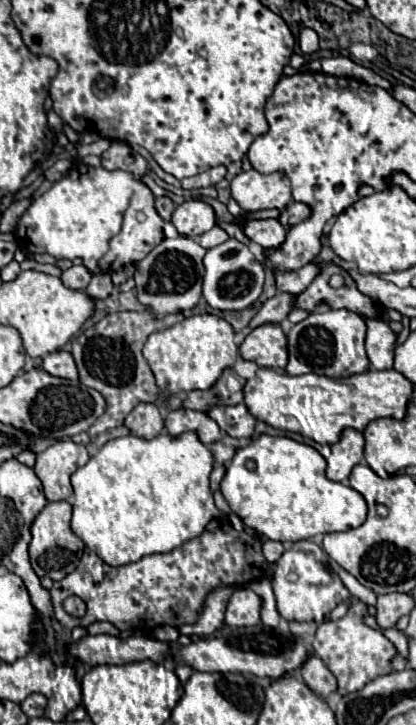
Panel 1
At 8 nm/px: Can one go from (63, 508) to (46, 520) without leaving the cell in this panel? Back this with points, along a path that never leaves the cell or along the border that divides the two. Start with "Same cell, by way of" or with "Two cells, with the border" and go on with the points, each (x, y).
Same cell, by way of (51, 510)

